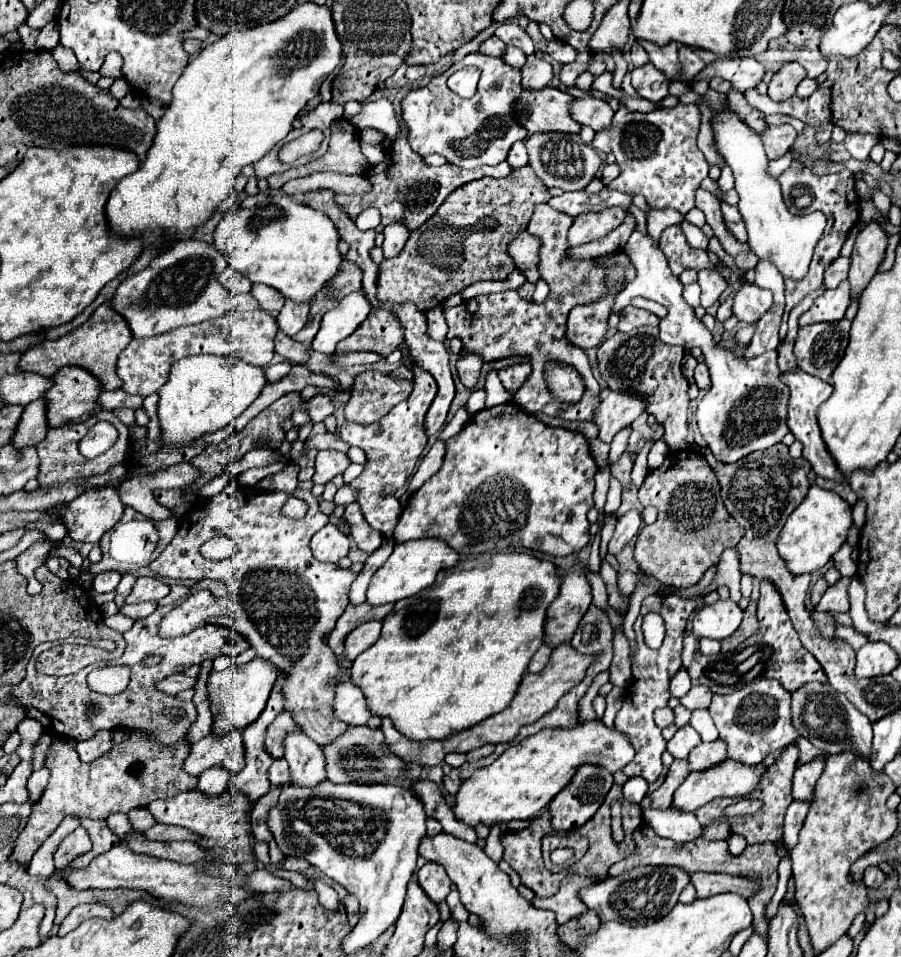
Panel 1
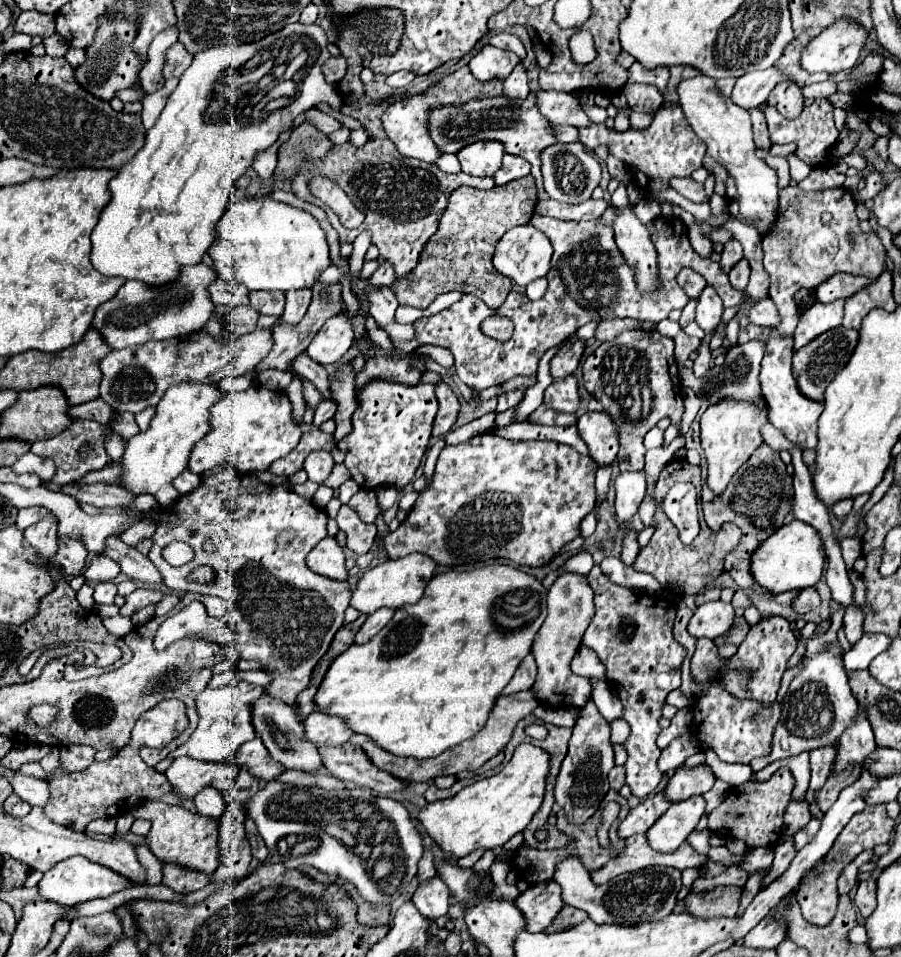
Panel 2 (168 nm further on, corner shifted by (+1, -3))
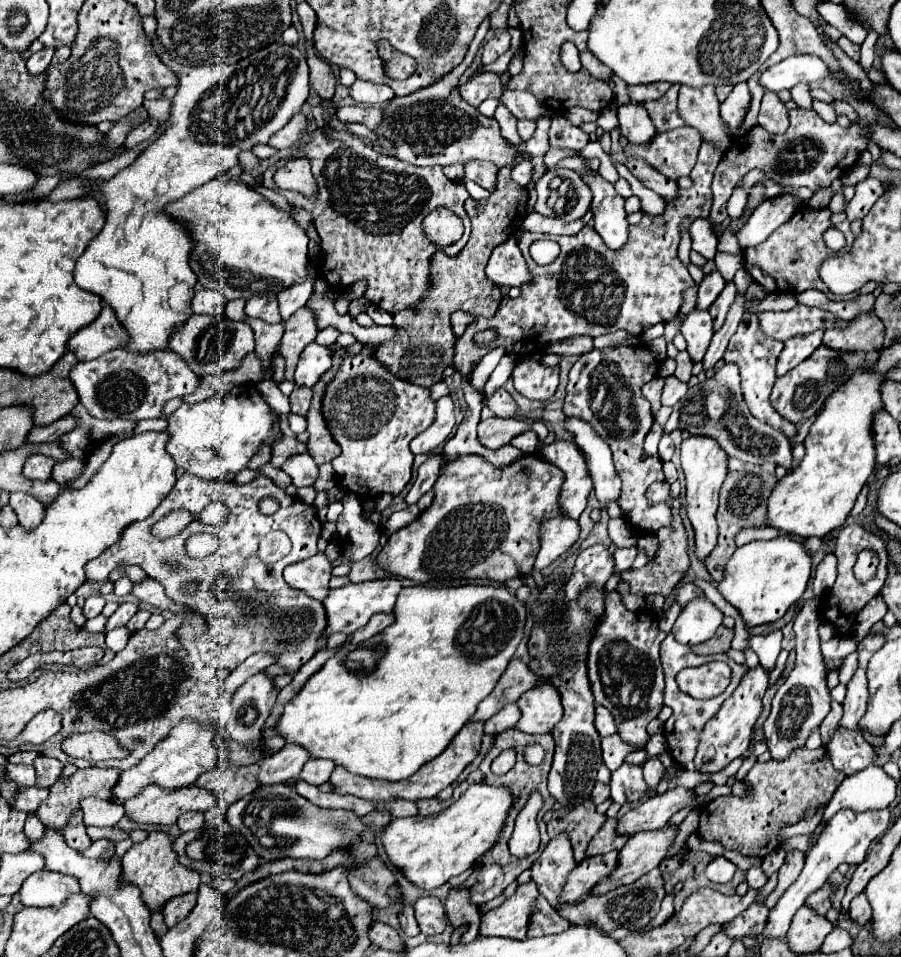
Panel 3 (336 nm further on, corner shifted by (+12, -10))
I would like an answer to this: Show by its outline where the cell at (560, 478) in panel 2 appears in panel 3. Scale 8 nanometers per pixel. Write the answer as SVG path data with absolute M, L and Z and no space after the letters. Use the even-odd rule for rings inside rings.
M464 456L444 468L434 484L436 498L434 504L422 512L412 524L394 532L382 546L376 562L382 570L392 576L408 578L416 584L426 584L430 580L494 580L504 582L522 574L532 572L536 554L540 550L538 528L540 522L552 516L562 516L558 512L558 484L562 484L562 472L550 468L538 456L522 456L504 470L494 468L480 456Z

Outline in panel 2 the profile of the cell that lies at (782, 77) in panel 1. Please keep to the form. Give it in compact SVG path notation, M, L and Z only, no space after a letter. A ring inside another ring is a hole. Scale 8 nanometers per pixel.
M783 81L783 83L779 83L779 85L771 91L767 103L773 105L783 117L793 119L793 117L797 117L797 115L801 113L801 109L803 109L803 91L801 91L801 87L799 87L797 83L793 83L793 81Z

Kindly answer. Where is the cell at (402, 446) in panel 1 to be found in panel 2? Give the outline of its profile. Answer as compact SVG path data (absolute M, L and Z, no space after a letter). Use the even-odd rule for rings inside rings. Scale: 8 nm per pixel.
M375 381L365 387L365 393L357 393L359 407L351 419L351 433L345 435L337 447L345 451L345 465L363 489L375 489L379 485L405 487L413 481L421 457L427 451L431 425L437 413L435 387L431 383L419 383L413 387Z

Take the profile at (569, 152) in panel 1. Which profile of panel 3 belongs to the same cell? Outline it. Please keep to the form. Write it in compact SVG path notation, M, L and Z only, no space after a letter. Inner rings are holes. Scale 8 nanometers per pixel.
M548 170L538 182L536 182L536 192L538 192L538 202L536 202L536 212L542 216L550 218L562 218L564 222L574 222L580 220L588 210L590 210L590 188L582 184L580 176L574 170Z

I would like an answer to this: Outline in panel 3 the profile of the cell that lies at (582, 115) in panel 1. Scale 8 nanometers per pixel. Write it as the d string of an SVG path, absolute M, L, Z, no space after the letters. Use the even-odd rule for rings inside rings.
M502 90L500 102L516 116L516 118L528 118L528 120L538 120L544 112L544 106L538 104L538 100L534 96L530 96L530 92L522 92L522 90Z

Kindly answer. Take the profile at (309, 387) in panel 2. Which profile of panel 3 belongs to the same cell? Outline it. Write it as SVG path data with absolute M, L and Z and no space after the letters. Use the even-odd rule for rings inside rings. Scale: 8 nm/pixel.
M300 308L290 316L290 320L284 322L284 336L280 342L280 354L286 360L286 380L294 378L294 368L298 362L300 352L314 342L318 330L316 330L316 318L310 308Z

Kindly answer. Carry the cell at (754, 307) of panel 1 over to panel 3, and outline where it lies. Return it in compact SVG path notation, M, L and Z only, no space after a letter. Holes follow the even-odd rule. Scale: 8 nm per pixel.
M794 306L786 312L764 312L758 314L760 328L766 332L766 336L788 340L794 336L806 336L814 330L830 330L830 328L846 328L848 322L836 318L830 312L824 312L820 308L808 308L808 306Z

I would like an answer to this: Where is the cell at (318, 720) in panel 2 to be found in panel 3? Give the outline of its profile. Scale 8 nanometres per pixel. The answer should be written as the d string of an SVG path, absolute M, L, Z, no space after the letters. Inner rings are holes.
M286 744L282 752L262 760L258 782L260 786L270 786L270 784L284 784L290 778L298 778L302 766L308 760L310 756L306 756L304 748L298 748L296 744Z

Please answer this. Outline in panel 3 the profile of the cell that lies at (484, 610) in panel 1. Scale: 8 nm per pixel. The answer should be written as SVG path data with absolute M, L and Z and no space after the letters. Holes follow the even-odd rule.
M476 584L402 588L394 614L396 622L384 632L362 644L350 642L342 646L304 684L298 696L284 706L276 730L286 744L298 744L308 750L310 758L328 758L358 776L392 782L410 778L420 766L444 752L450 740L476 712L476 706L494 690L522 640L526 620L524 604L504 586ZM464 624L472 624L472 628L466 628L468 634L478 630L478 634L472 634L468 650L456 642ZM484 624L490 626L490 634L486 636L480 634L480 626Z

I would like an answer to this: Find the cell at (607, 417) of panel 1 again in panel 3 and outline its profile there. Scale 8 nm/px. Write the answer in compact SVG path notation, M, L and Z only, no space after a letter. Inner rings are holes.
M568 440L568 442L552 442L550 446L544 446L540 456L548 464L564 472L564 484L560 488L560 498L558 498L560 512L566 518L578 520L578 516L586 508L588 494L592 490L590 478L586 476L586 462L582 460L582 452L578 452L572 440Z

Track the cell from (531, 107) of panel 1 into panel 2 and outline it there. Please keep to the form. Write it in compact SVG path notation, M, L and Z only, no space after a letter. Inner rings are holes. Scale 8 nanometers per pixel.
M531 91L525 99L511 99L511 97L497 97L489 101L469 101L461 107L441 107L433 111L431 117L431 137L437 141L437 147L443 153L457 153L461 147L471 145L477 139L495 139L505 145L505 153L519 155L531 163L531 175L537 181L538 200L549 199L543 186L543 176L539 167L541 159L539 153L557 143L557 137L553 135L551 123L547 117L541 117L541 111L535 101L537 93Z

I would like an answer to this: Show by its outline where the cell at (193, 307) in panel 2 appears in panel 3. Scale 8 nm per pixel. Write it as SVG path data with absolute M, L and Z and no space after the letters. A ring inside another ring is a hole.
M102 308L100 316L80 328L68 344L68 350L74 352L74 356L82 362L82 360L94 360L114 348L124 346L126 342L126 332L122 330L122 326L118 324L118 320L114 320L114 312L110 312L110 308Z

